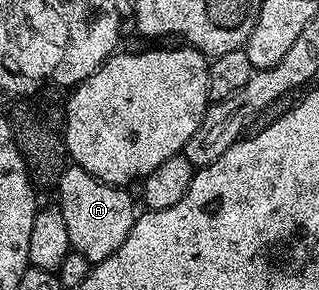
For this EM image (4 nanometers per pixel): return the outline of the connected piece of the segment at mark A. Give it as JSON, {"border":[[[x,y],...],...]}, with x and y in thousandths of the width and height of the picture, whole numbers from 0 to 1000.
{"border":[[[241,569],[210,572],[176,648],[176,707],[201,734],[223,866],[235,866],[292,914],[351,886],[401,817],[426,752],[420,686],[395,645],[329,631]]]}

